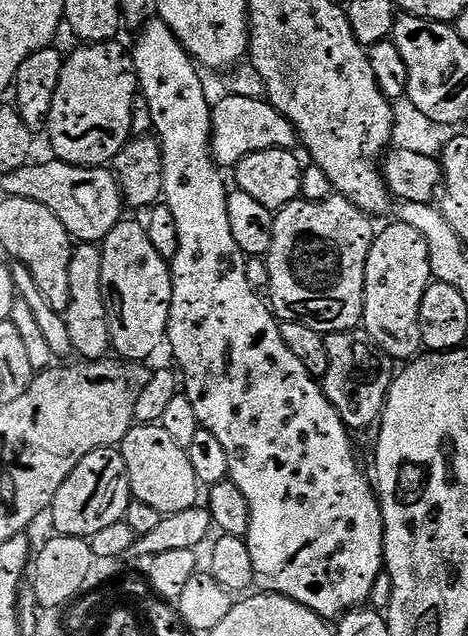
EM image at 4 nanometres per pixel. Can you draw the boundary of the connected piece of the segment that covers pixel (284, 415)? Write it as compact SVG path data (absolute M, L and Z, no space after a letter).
M158 16L148 17L147 21L139 27L137 33L134 35L135 38L135 50L133 46L133 57L135 59L135 75L139 77L139 90L145 96L145 100L149 100L149 113L153 116L153 134L154 137L159 139L159 147L161 148L161 164L163 165L163 197L162 201L169 208L169 212L173 212L173 220L177 220L177 256L170 259L169 265L171 267L171 287L173 288L173 296L171 297L171 307L169 308L169 320L167 321L167 337L165 339L166 345L171 345L171 354L175 357L174 365L177 367L178 373L181 375L182 385L185 387L185 393L189 404L193 404L193 412L197 412L197 420L199 421L202 429L213 432L213 436L217 436L217 441L221 443L221 448L225 448L225 456L227 457L227 473L229 480L233 484L237 484L237 488L241 488L241 492L245 495L245 500L249 504L249 532L247 533L247 547L249 548L249 556L253 560L253 576L255 577L255 586L258 587L262 593L265 594L280 594L285 596L289 600L293 600L297 604L301 604L305 608L309 608L317 617L324 620L338 620L343 617L344 614L349 610L362 607L363 602L371 593L375 590L375 585L379 582L379 574L384 573L385 563L383 561L383 513L379 507L379 500L377 497L376 487L373 485L372 479L365 471L359 467L359 458L355 455L355 446L351 443L353 438L352 431L348 430L345 423L341 420L341 416L333 408L333 404L323 394L322 385L311 375L309 372L305 372L305 367L298 362L297 356L293 356L293 352L289 352L289 348L285 348L285 340L281 340L281 332L279 331L279 322L277 321L270 305L266 301L263 302L261 299L260 291L249 288L249 279L245 276L245 264L248 260L248 255L241 252L241 248L237 248L237 240L233 240L233 232L229 228L229 212L227 211L227 196L229 193L229 186L223 183L224 171L215 162L215 155L211 149L211 112L213 109L212 99L207 99L207 90L203 87L203 78L200 67L197 65L194 58L187 53L187 50L181 44L181 40L177 40L177 36L169 28L169 24L165 24L158 18Z

